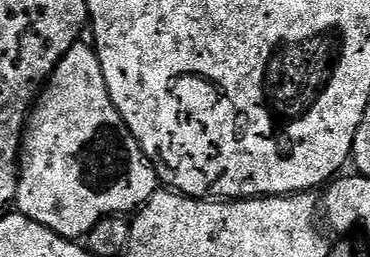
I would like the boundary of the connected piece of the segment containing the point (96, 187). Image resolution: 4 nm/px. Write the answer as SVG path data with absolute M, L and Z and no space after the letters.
M76 43L68 48L60 64L56 64L49 82L30 111L30 117L26 119L18 171L17 213L27 214L60 236L82 240L92 232L92 228L96 228L96 224L100 224L100 220L114 214L133 215L159 189L153 162L126 127L122 113L112 104L97 50Z

